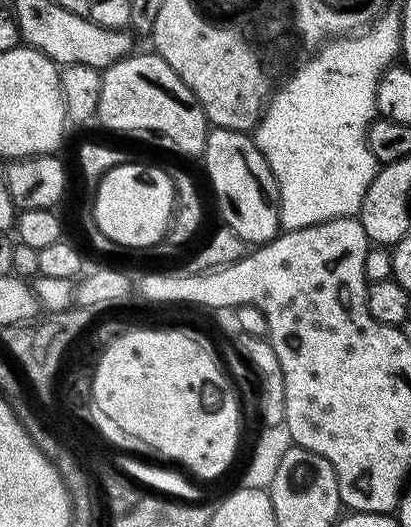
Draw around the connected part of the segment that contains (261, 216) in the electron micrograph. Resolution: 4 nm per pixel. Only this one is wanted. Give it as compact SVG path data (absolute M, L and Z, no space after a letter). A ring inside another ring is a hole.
M212 128L207 134L203 157L207 161L207 177L215 192L219 213L223 216L222 224L237 231L244 244L255 247L278 237L281 232L279 184L254 140L246 133Z

